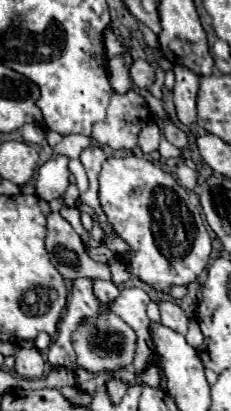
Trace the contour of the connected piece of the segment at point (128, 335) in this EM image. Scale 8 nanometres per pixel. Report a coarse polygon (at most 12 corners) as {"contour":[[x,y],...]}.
{"contour":[[114,313],[74,335],[80,367],[98,375],[132,363],[134,331]]}

